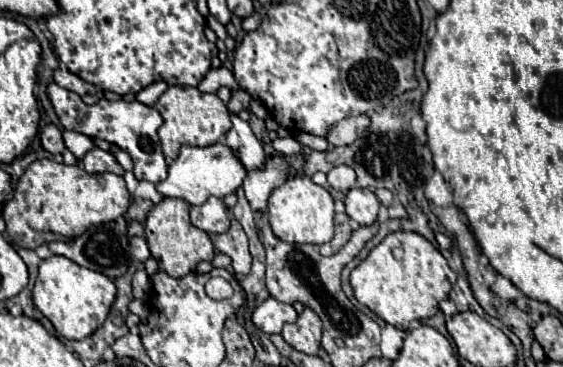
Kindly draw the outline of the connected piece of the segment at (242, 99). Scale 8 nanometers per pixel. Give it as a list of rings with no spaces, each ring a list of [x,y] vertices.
[[[233,91],[233,97],[231,97],[231,101],[227,103],[227,107],[229,107],[229,111],[231,113],[241,113],[243,109],[249,109],[249,101],[251,101],[251,95],[247,93],[247,91]]]

